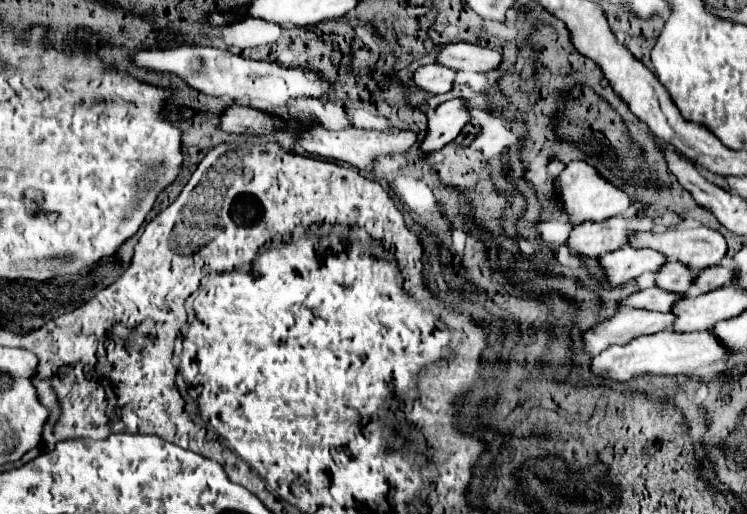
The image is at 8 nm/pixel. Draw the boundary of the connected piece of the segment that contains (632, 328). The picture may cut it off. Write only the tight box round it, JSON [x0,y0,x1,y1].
[584,308,676,356]

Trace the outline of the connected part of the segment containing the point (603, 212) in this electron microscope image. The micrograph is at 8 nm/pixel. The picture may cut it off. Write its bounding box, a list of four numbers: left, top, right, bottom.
[556,160,636,224]

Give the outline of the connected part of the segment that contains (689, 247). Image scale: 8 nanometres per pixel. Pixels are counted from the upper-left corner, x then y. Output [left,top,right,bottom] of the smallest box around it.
[628,218,728,270]

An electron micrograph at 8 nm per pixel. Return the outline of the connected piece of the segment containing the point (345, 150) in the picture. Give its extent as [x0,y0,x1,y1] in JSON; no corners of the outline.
[300,126,416,172]

